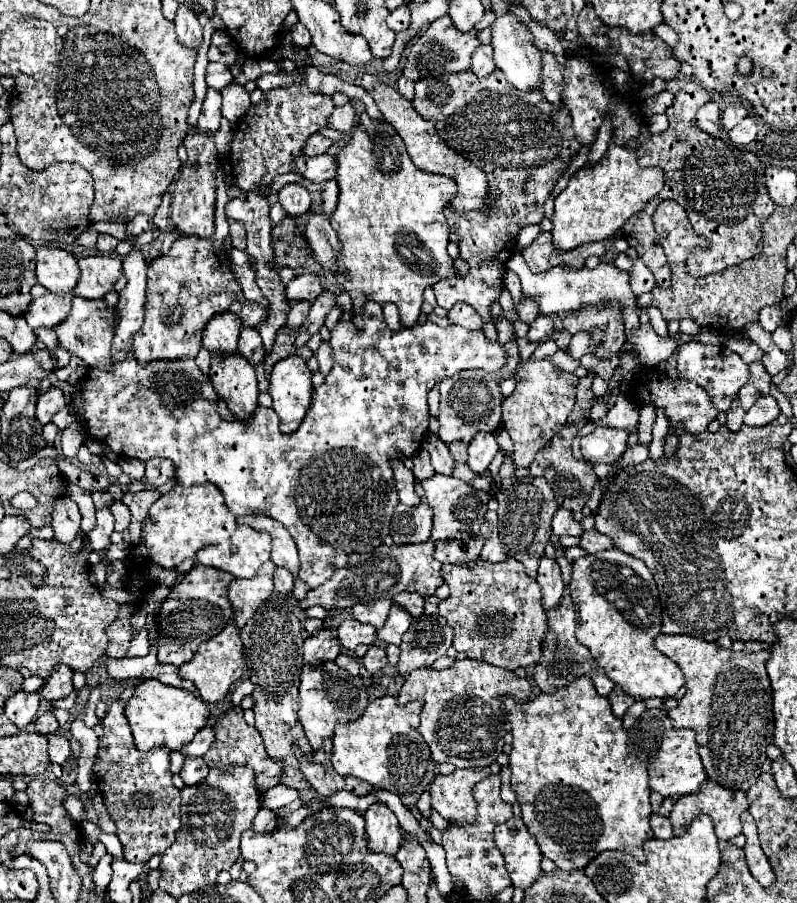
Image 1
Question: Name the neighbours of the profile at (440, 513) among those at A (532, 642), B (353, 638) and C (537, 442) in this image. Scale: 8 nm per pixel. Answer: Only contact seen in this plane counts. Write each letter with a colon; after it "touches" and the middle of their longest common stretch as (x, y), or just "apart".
A: touches (462, 563)
B: apart
C: apart

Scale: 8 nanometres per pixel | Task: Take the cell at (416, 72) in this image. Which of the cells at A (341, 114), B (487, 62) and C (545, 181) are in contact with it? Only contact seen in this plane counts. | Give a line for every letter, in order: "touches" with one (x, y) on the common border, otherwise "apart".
A: apart
B: touches (472, 55)
C: touches (442, 73)

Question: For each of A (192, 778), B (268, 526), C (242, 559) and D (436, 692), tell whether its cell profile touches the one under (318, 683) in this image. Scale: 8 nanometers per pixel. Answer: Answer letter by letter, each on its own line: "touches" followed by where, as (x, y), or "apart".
A: apart
B: apart
C: apart
D: apart

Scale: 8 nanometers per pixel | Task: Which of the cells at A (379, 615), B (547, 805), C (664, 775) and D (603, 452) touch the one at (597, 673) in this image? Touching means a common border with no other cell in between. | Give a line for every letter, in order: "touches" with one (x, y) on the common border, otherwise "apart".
A: apart
B: touches (573, 682)
C: apart
D: apart

